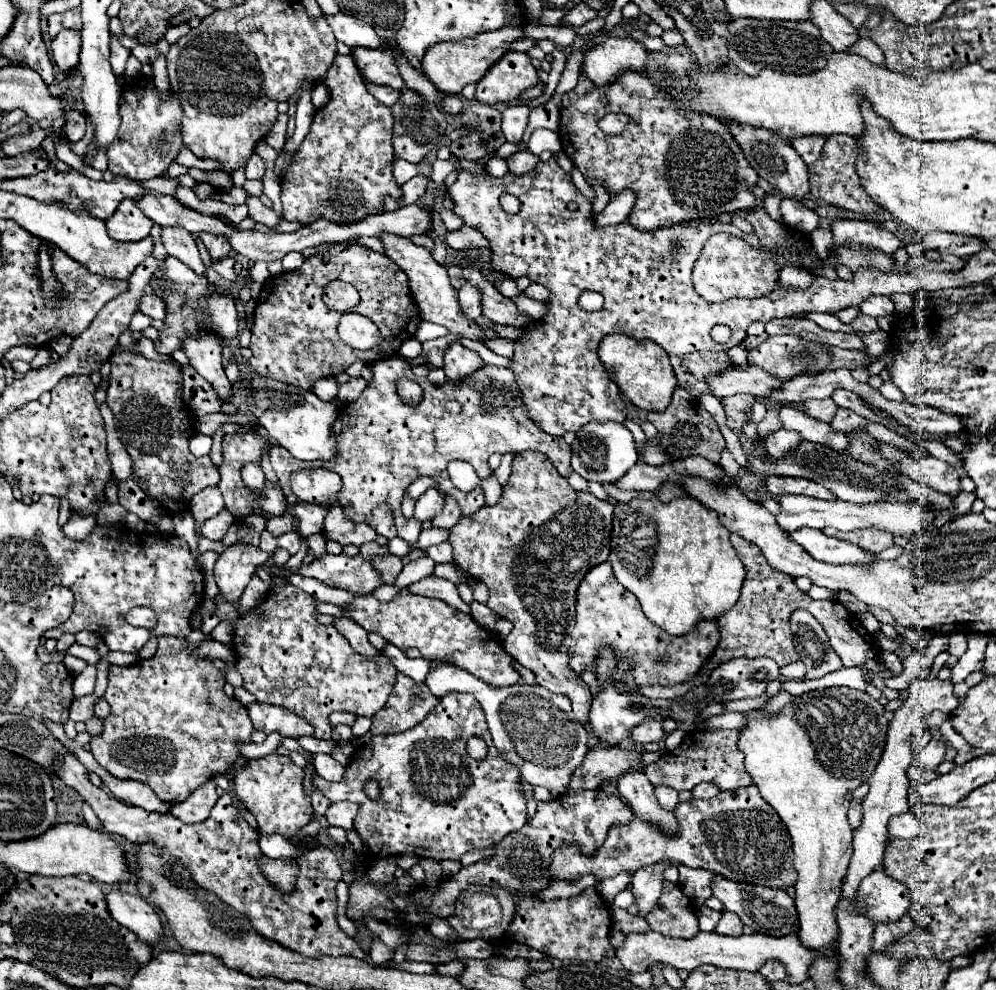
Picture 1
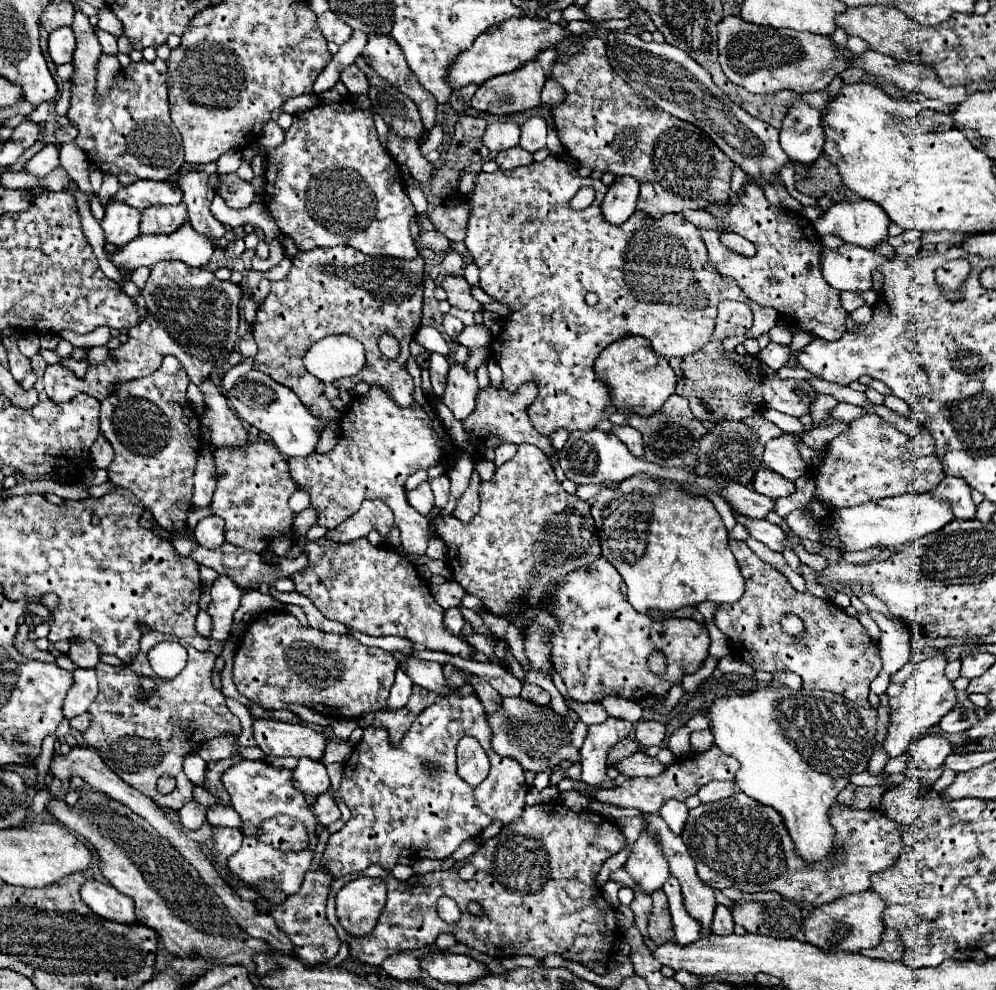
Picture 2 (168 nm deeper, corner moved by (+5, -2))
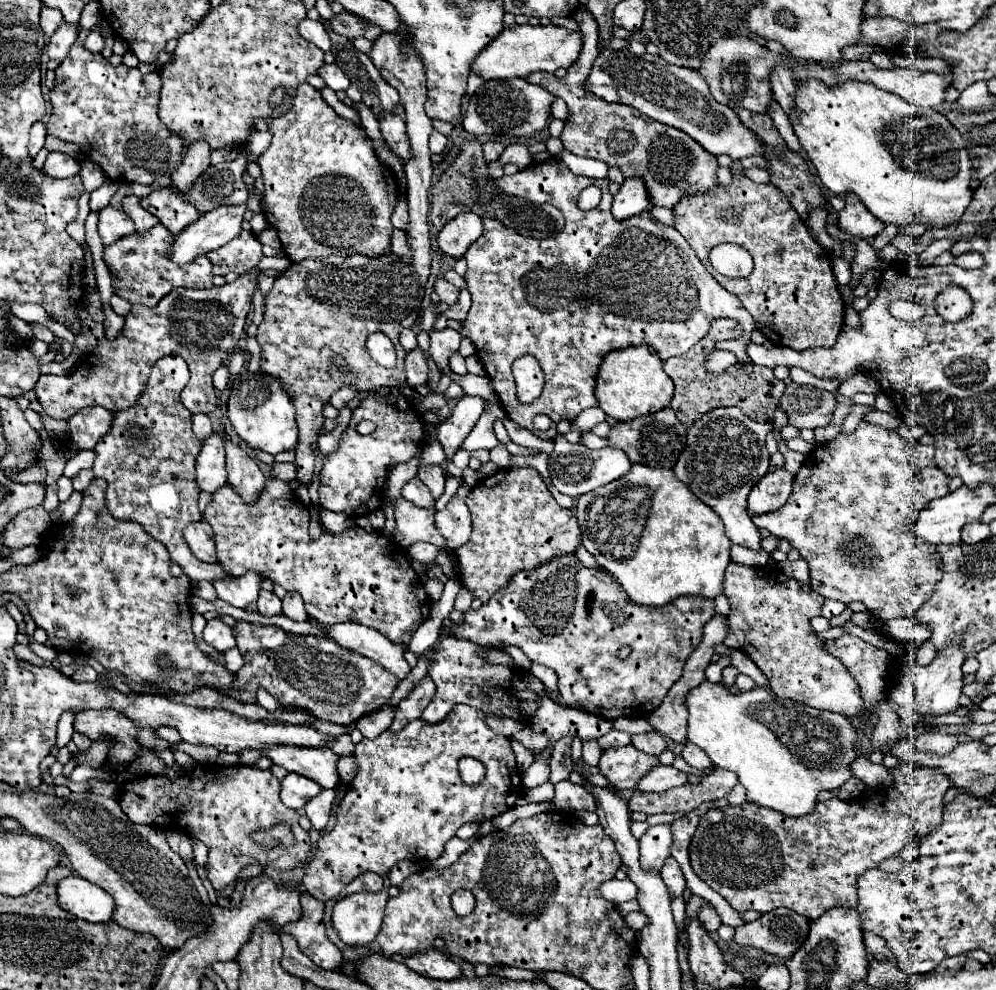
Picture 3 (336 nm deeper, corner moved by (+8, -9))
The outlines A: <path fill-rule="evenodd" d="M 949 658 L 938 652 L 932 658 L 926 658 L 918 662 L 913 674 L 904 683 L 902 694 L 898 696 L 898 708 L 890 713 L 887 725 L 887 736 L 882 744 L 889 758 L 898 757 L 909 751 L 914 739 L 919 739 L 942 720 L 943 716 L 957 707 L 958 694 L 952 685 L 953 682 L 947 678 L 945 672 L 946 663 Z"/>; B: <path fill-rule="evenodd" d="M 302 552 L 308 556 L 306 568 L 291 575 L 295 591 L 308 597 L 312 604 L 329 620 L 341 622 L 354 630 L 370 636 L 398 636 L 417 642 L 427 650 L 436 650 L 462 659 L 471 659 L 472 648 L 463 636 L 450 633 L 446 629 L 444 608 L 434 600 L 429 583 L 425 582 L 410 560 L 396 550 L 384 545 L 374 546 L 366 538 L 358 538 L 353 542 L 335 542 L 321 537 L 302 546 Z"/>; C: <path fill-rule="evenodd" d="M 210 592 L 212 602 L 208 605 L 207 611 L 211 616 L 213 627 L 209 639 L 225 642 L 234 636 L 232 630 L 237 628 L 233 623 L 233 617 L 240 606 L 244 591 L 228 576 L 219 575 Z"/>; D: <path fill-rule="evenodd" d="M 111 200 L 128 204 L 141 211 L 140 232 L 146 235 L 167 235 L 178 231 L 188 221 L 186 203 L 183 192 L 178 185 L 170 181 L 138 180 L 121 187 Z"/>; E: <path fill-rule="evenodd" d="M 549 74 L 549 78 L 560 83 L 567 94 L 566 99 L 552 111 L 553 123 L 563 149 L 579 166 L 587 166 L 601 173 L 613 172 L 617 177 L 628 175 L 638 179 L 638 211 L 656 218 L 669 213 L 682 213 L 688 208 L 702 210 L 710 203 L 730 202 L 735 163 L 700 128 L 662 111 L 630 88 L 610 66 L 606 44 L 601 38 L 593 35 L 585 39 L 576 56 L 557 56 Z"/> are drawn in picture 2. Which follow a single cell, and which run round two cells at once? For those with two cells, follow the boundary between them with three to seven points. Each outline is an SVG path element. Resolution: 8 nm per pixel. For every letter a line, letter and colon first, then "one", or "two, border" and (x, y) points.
A: one
B: one
C: one
D: two, border (182, 201), (177, 204), (154, 204), (141, 211)
E: one

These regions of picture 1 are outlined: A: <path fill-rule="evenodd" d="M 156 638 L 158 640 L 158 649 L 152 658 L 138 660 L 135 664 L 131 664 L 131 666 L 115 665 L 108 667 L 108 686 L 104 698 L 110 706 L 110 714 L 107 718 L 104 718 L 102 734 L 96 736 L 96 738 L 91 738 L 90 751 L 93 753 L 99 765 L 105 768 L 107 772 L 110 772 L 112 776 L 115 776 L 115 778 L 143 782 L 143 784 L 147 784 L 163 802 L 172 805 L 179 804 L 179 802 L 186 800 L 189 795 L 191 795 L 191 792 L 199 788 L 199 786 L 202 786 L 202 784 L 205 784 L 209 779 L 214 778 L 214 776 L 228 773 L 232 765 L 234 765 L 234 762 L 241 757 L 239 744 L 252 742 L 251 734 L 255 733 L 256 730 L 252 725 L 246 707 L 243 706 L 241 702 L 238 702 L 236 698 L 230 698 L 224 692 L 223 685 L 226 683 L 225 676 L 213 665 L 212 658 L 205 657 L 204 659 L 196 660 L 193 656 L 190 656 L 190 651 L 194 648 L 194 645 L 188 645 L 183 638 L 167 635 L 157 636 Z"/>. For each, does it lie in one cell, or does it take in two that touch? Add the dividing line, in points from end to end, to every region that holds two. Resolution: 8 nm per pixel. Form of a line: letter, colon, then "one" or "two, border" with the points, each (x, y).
A: one

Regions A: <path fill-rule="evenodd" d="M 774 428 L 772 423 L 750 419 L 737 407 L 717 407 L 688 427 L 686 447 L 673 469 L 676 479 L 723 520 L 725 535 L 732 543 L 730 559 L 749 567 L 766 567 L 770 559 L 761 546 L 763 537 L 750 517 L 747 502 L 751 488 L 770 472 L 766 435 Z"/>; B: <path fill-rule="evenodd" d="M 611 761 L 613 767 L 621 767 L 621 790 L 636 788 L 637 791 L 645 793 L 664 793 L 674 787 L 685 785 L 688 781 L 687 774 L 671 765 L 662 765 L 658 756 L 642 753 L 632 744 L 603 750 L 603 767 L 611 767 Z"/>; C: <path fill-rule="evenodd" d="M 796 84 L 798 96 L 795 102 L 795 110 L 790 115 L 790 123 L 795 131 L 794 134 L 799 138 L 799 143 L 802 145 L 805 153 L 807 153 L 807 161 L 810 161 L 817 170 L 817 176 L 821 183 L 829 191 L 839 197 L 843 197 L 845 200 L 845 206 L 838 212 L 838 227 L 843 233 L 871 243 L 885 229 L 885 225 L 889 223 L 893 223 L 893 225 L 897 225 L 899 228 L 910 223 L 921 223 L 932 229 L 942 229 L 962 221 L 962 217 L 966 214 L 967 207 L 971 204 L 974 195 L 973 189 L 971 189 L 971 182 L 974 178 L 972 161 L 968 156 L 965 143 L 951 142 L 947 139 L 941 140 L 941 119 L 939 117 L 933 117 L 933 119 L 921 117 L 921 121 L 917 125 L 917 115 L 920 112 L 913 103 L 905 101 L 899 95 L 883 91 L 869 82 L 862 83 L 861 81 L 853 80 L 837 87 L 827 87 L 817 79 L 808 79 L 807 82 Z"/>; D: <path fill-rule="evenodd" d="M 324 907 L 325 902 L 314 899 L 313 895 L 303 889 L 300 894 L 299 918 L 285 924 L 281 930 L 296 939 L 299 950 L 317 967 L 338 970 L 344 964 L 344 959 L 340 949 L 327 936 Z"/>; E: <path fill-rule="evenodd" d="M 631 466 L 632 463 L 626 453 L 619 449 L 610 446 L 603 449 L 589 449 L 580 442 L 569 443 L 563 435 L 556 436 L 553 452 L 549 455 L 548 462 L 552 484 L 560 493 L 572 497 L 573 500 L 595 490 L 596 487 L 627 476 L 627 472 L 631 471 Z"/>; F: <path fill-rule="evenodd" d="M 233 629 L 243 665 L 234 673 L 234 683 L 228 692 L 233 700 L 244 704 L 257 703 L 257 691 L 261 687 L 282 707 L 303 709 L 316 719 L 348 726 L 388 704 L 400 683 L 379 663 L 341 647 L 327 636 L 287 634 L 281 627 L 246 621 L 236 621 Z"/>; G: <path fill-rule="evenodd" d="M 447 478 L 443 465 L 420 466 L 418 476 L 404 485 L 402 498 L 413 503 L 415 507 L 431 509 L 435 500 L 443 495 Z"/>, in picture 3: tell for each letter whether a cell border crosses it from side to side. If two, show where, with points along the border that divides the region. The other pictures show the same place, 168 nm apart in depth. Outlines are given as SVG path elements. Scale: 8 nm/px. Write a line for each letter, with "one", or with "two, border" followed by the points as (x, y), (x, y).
A: two, border (732, 544), (739, 544), (748, 549), (763, 551)
B: two, border (658, 762), (636, 782), (636, 787)
C: two, border (843, 197), (848, 193), (853, 193), (879, 219), (886, 223)
D: one
E: one
F: one
G: two, border (418, 476), (427, 488), (435, 499)

